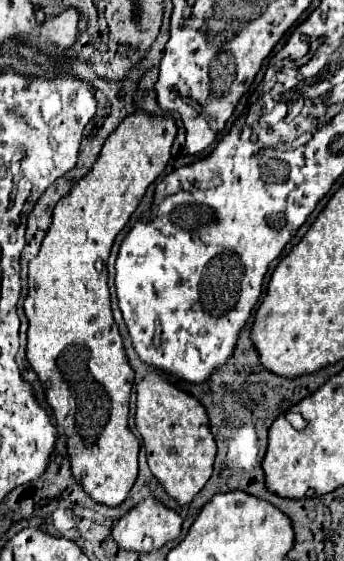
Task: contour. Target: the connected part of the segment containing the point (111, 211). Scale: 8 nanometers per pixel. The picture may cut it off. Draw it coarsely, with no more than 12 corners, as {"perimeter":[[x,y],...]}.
{"perimeter":[[177,127],[105,139],[29,263],[27,361],[75,481],[137,479],[107,259]]}

